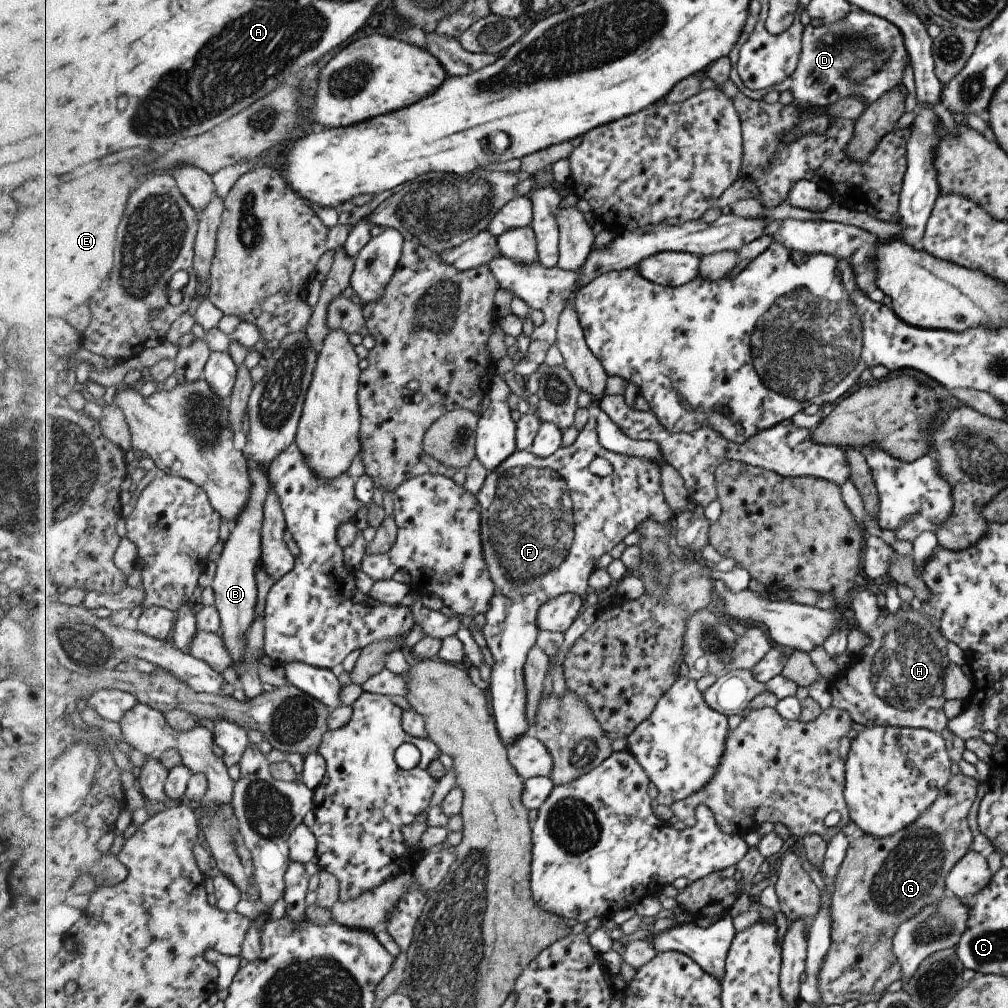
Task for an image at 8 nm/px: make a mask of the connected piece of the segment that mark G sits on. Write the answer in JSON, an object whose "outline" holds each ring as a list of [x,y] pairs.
{"outline":[[[951,774],[947,779],[946,785],[939,790],[938,797],[929,805],[919,816],[911,822],[910,825],[904,826],[899,829],[896,833],[890,834],[886,837],[875,838],[872,834],[862,833],[857,839],[848,842],[848,847],[839,865],[837,874],[834,878],[834,889],[832,890],[831,902],[830,902],[830,945],[827,949],[826,955],[822,960],[818,975],[816,987],[820,993],[821,1000],[828,1005],[839,1004],[842,1005],[846,1000],[851,1000],[852,998],[861,998],[865,994],[875,992],[881,994],[886,990],[887,986],[891,984],[894,980],[902,978],[902,970],[900,964],[897,962],[896,956],[891,950],[892,938],[895,934],[896,928],[900,925],[902,921],[906,921],[913,915],[916,915],[924,906],[930,903],[935,903],[939,901],[944,895],[943,890],[945,875],[951,870],[952,866],[967,852],[970,850],[970,842],[972,840],[971,832],[969,827],[967,827],[967,812],[975,800],[975,787],[976,781],[966,775],[961,774]]]}

